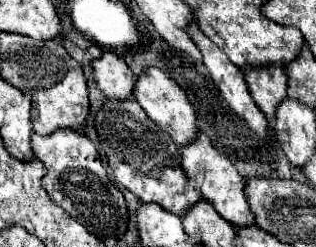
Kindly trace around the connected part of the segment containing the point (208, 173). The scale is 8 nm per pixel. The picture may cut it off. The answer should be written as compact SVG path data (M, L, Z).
M199 133L195 143L189 143L183 147L181 165L183 165L183 171L187 173L187 177L191 179L193 187L203 195L203 199L207 199L211 205L215 205L215 209L221 217L225 217L229 223L233 223L239 229L255 225L255 215L251 213L247 197L245 197L243 177L237 173L235 165L211 145L207 135Z

